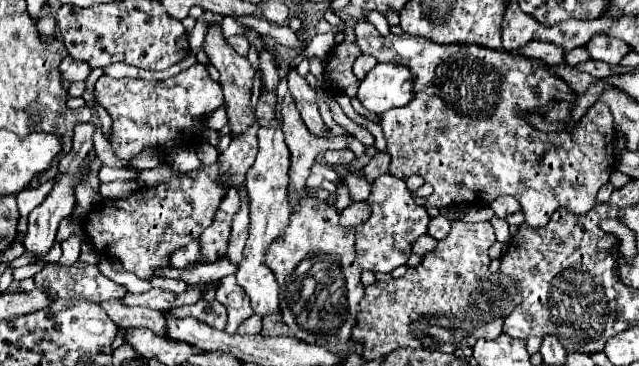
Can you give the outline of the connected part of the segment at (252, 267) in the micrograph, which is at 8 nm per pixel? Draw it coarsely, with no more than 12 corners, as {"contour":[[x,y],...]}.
{"contour":[[261,89],[259,153],[247,171],[249,239],[235,273],[259,317],[279,313],[265,267],[285,233],[289,149]]}

